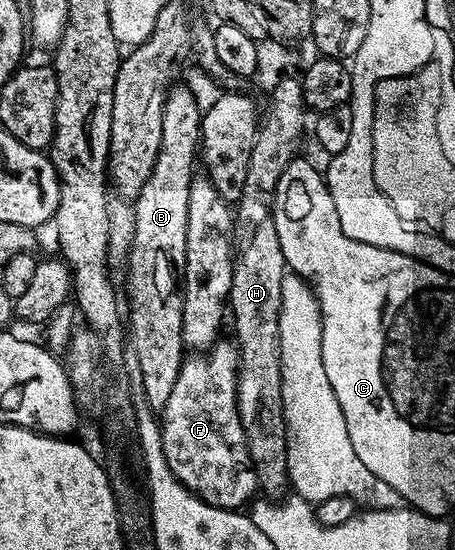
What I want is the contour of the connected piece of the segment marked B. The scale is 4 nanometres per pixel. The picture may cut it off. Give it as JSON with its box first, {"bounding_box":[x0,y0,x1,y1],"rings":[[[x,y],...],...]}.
{"bounding_box":[125,85,203,412],"rings":[[[174,85],[169,91],[165,107],[163,108],[163,144],[159,148],[159,156],[155,160],[155,168],[151,168],[151,176],[147,176],[147,184],[139,192],[139,196],[132,203],[135,212],[135,236],[131,240],[127,267],[129,275],[125,278],[125,290],[129,293],[129,310],[127,306],[127,342],[133,348],[139,358],[140,371],[143,372],[143,385],[146,392],[147,402],[153,411],[160,412],[167,404],[167,399],[171,396],[171,388],[175,388],[175,380],[179,380],[181,375],[181,364],[183,361],[183,300],[181,299],[181,279],[185,268],[185,253],[187,252],[187,196],[191,188],[191,180],[195,173],[193,164],[199,160],[199,147],[201,145],[201,116],[203,113],[202,103],[197,103],[197,98],[185,86]]]}

